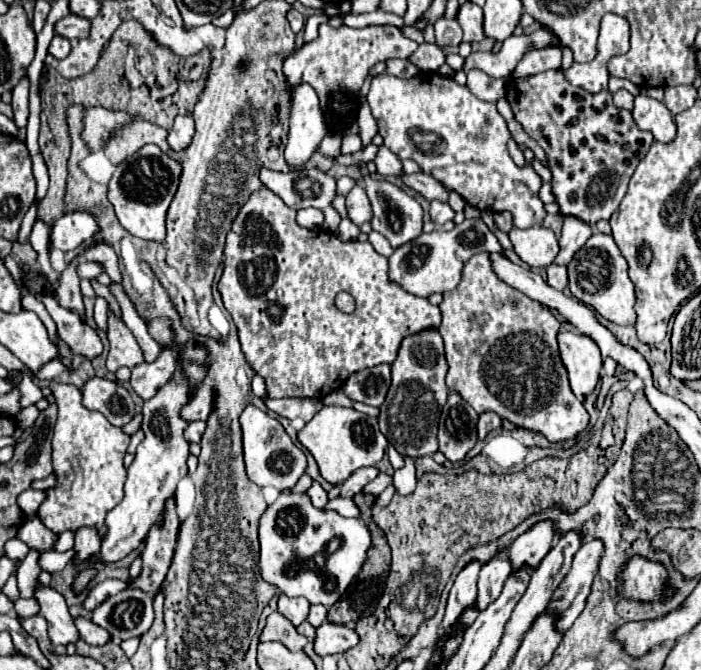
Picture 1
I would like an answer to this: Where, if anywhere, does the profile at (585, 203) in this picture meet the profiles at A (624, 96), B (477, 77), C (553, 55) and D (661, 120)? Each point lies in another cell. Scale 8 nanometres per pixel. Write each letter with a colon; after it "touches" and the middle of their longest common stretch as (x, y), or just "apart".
A: touches (619, 106)
B: touches (508, 87)
C: touches (535, 74)
D: touches (640, 128)

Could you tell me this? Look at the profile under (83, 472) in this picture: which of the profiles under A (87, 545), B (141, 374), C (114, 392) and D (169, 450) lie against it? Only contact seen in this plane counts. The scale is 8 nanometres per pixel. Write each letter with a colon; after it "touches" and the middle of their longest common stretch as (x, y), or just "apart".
A: touches (91, 527)
B: apart
C: touches (98, 412)
D: touches (116, 503)

